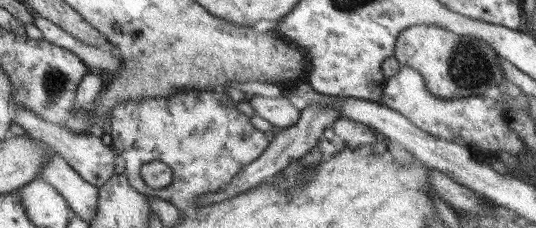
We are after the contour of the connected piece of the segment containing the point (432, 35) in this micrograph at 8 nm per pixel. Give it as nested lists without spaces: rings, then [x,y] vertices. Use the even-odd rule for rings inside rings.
[[[416,25],[405,29],[397,37],[394,56],[400,66],[410,66],[419,72],[424,78],[429,93],[437,99],[452,100],[490,94],[505,78],[498,61],[500,56],[490,47],[488,42],[483,42],[478,38],[457,36],[441,27]]]

